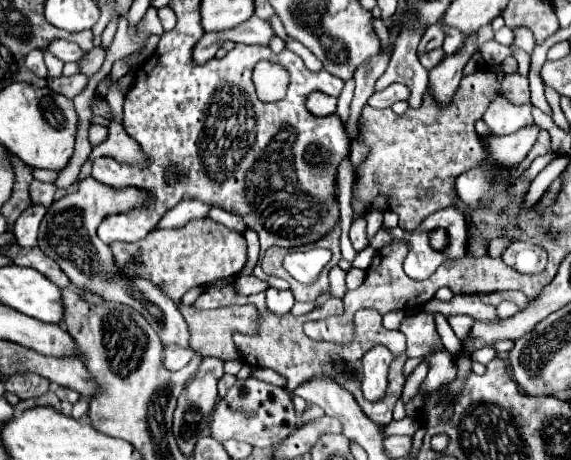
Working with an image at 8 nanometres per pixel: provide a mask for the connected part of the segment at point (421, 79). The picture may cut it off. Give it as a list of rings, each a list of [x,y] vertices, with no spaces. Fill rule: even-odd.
[[[407,27],[405,31],[401,31],[401,35],[395,39],[395,51],[391,55],[389,67],[385,75],[375,83],[375,91],[381,91],[395,81],[405,83],[411,89],[409,107],[419,107],[427,91],[427,71],[425,67],[421,67],[415,53],[421,37],[423,37],[423,29]]]

